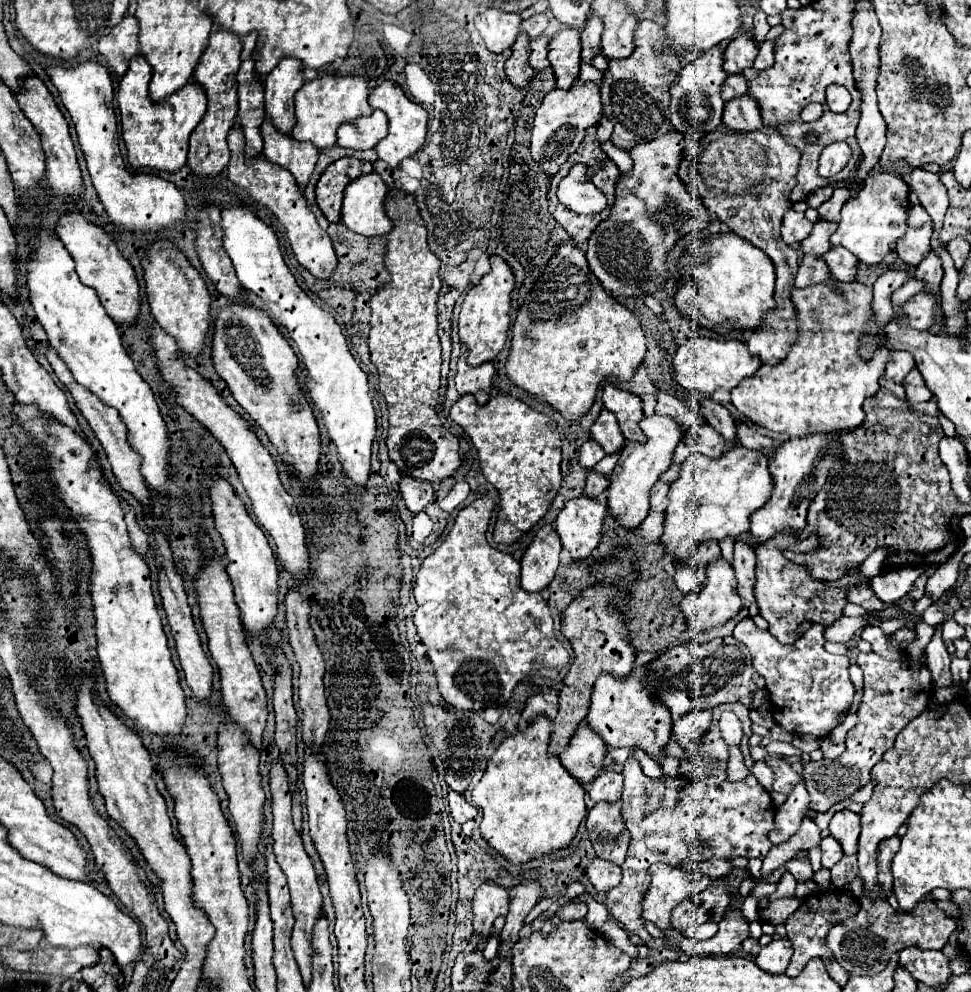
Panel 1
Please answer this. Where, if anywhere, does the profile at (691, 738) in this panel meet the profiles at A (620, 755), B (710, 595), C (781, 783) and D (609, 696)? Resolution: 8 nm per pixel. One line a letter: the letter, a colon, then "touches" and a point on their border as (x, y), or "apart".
A: apart
B: apart
C: apart
D: touches (671, 729)

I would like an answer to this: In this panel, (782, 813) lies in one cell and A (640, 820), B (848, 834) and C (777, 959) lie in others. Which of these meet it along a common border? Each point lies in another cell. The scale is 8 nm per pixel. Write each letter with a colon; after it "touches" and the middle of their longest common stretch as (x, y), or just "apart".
A: touches (772, 827)
B: apart
C: apart

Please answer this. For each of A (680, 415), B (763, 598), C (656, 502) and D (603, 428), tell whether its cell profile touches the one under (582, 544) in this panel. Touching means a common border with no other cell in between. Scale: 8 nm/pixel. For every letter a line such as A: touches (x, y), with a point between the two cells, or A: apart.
A: apart
B: apart
C: apart
D: apart

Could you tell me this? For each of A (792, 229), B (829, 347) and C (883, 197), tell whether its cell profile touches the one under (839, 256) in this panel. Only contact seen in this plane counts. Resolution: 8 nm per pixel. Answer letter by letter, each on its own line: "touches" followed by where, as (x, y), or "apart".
A: apart
B: touches (840, 279)
C: touches (848, 250)

